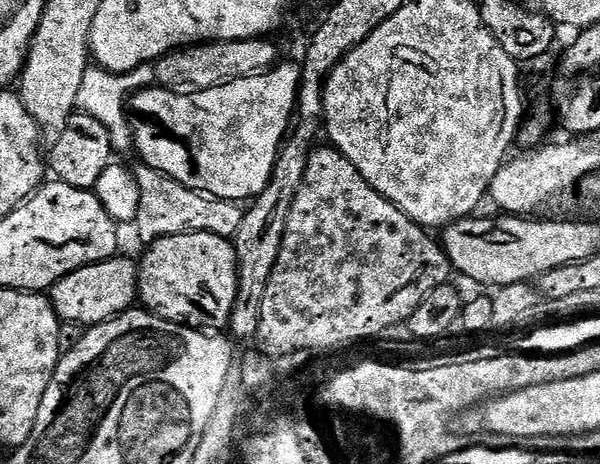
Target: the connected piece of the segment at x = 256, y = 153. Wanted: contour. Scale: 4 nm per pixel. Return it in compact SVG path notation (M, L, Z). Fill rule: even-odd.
M280 63L266 73L238 79L222 87L210 87L194 95L178 95L159 87L139 90L131 94L128 104L135 150L142 155L143 164L174 178L188 189L221 197L223 201L244 203L255 199L268 186L276 157L289 132L296 108L296 93L300 90L300 71L299 64Z

